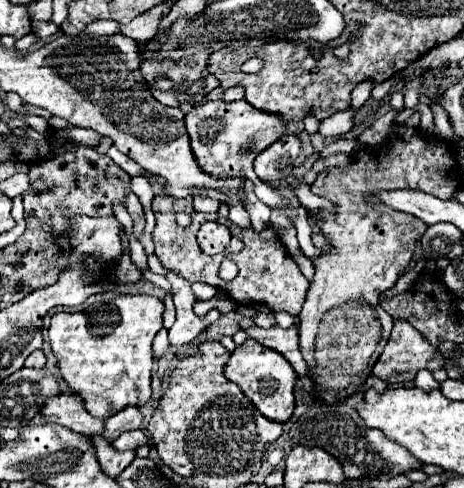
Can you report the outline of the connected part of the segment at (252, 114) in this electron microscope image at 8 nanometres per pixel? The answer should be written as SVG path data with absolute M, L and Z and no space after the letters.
M213 100L203 106L195 106L185 116L185 126L191 138L191 148L197 154L197 162L203 166L203 170L221 178L227 174L245 174L245 178L255 180L255 156L283 136L287 122L281 114L255 110L255 106L251 106L247 100Z

